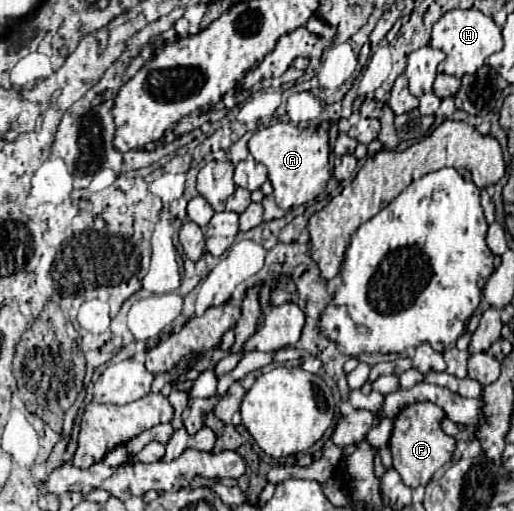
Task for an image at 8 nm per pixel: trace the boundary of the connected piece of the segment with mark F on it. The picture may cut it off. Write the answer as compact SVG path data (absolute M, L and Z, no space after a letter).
M414 402L414 406L406 406L406 410L400 410L400 414L394 418L394 428L390 436L390 452L394 460L394 468L402 476L404 484L410 488L426 486L434 472L442 468L454 454L456 438L446 436L440 428L440 420L444 418L444 410L440 406L434 406L432 402Z

